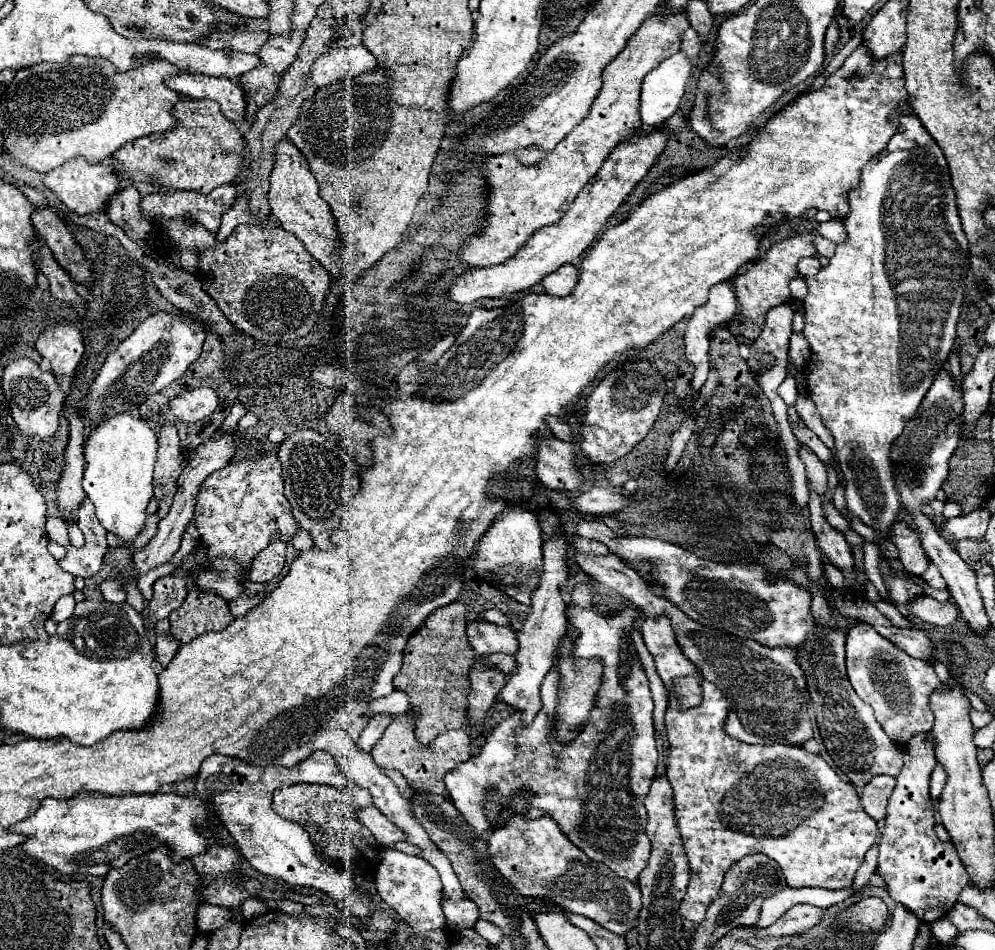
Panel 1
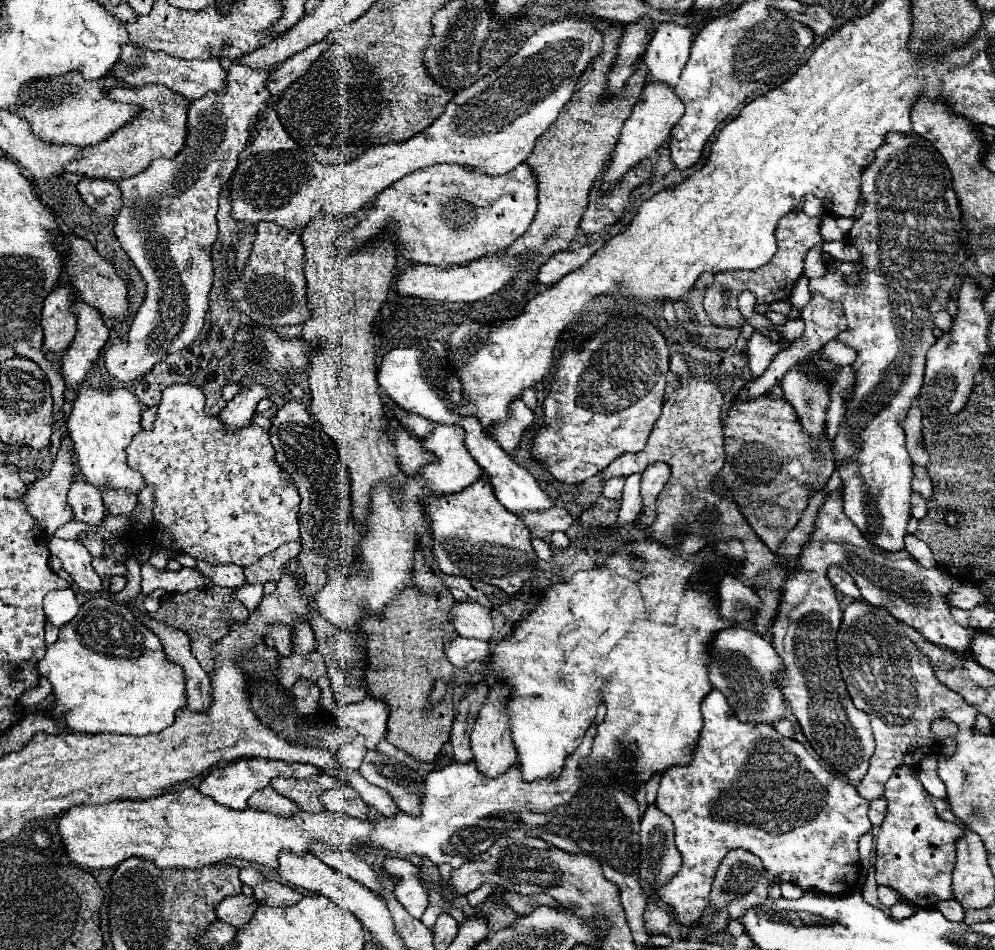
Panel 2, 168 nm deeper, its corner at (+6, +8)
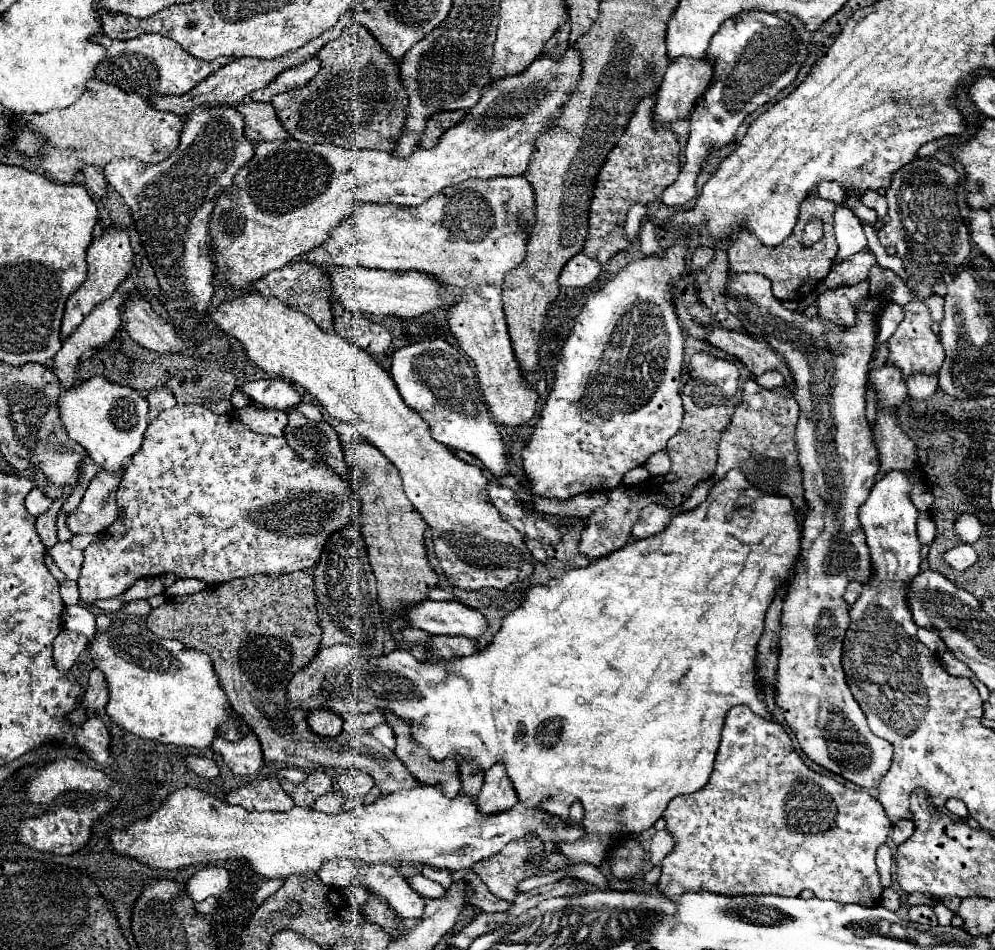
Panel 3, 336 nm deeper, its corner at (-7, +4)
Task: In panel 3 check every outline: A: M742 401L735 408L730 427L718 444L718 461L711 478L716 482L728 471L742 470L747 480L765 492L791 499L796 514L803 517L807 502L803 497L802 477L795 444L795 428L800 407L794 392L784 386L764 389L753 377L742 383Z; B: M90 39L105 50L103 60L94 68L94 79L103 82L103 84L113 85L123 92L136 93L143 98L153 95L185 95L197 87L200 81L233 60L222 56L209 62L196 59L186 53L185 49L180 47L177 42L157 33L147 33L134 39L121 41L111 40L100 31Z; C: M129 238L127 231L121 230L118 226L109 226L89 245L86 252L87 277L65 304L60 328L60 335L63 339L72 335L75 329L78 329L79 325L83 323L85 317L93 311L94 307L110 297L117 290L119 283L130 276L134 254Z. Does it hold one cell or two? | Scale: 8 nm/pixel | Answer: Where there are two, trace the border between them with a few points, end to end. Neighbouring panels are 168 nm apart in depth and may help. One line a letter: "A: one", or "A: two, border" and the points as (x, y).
A: one
B: one
C: one

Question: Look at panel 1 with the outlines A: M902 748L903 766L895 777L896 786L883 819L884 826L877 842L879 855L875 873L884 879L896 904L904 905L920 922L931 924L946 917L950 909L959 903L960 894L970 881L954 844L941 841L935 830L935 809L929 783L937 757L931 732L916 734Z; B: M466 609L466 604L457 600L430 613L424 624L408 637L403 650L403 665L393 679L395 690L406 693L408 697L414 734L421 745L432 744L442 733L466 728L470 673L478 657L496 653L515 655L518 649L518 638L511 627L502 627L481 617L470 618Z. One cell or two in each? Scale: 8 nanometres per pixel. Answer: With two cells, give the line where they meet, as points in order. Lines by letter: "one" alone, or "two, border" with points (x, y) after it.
A: one
B: two, border (470, 618), (465, 626), (465, 632), (468, 643), (478, 656)

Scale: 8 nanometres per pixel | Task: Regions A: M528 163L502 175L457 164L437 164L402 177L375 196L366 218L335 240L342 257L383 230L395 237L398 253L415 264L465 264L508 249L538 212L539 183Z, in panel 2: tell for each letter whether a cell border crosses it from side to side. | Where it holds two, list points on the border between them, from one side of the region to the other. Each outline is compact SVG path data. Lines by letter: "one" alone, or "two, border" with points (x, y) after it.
A: one

